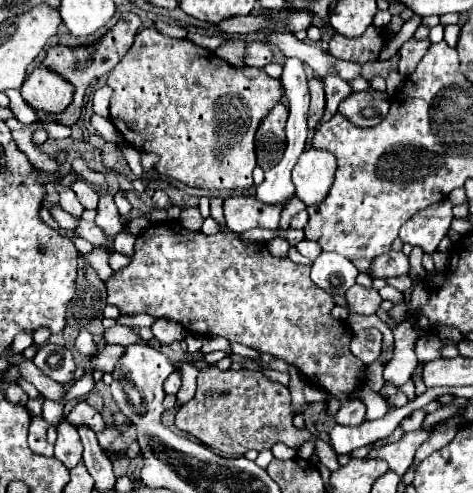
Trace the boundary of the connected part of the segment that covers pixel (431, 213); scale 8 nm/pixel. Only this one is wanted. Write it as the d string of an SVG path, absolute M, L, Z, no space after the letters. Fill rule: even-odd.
M443 199L411 217L399 231L399 239L409 245L419 245L425 253L435 253L439 241L447 235L453 219L453 205Z

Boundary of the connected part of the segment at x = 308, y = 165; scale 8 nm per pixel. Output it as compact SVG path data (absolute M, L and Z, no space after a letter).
M305 149L293 167L293 185L295 195L307 205L321 203L335 179L337 163L335 157L329 151L317 151L317 149Z

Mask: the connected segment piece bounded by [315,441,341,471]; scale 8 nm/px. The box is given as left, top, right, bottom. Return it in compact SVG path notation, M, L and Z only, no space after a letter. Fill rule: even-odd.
M317 441L315 449L317 449L317 455L319 455L319 461L321 461L329 471L337 471L337 469L341 467L339 461L337 461L337 453L333 451L331 445L327 445L325 441Z

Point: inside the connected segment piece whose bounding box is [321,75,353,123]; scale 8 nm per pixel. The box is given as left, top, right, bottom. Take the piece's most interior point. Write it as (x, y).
(337, 90)

